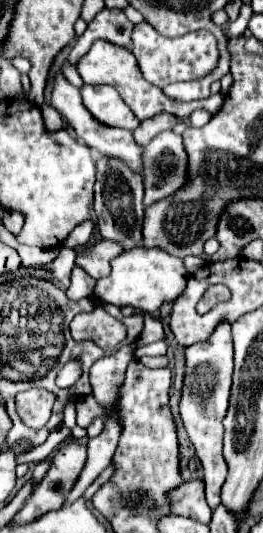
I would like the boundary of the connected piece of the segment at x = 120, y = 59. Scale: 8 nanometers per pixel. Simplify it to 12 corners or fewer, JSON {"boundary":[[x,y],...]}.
{"boundary":[[96,40],[78,60],[86,84],[110,84],[140,120],[198,108],[218,114],[220,100],[178,102],[138,76],[128,48]]}

